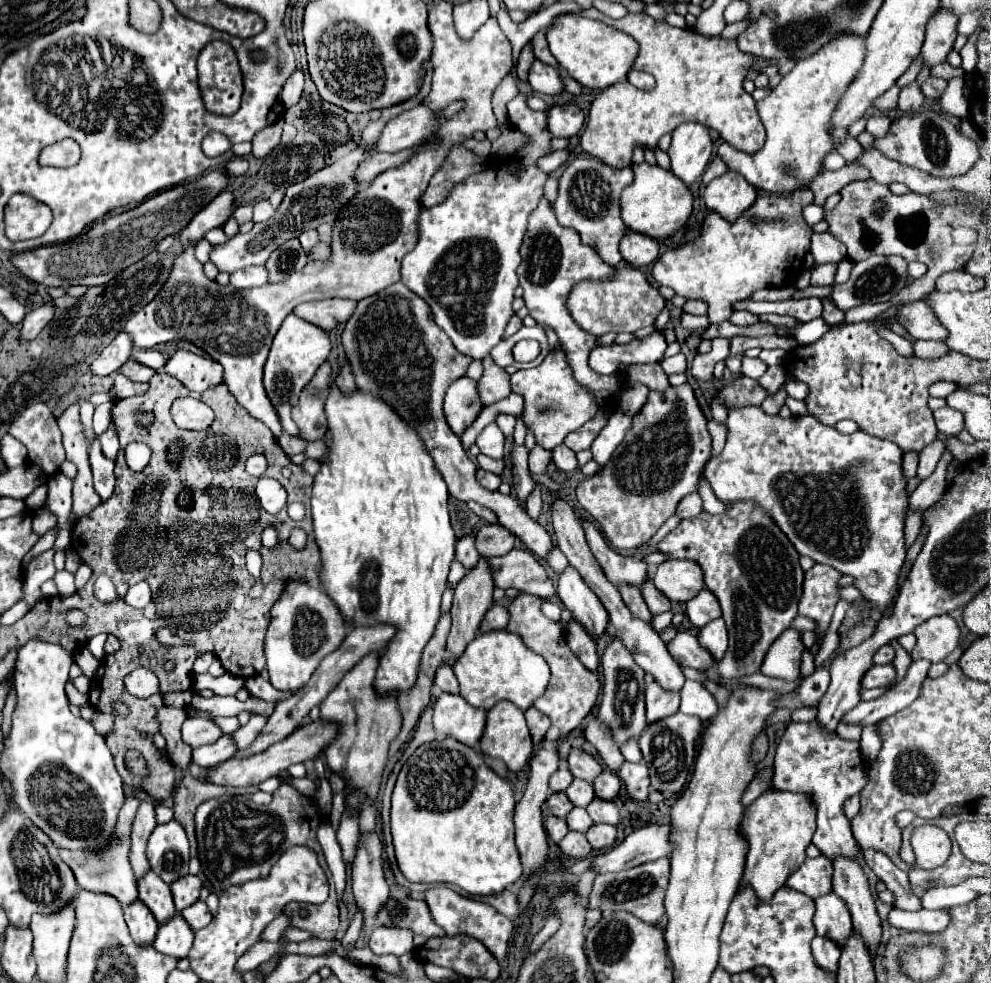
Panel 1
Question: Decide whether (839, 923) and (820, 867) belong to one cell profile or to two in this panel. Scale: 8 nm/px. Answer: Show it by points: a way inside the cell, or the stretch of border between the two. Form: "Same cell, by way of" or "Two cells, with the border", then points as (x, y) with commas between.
Two cells, with the border (815, 900), (818, 897), (823, 897), (825, 894), (833, 892)

